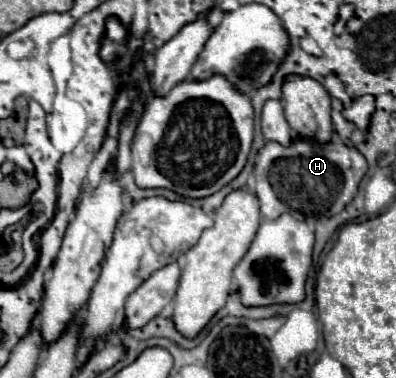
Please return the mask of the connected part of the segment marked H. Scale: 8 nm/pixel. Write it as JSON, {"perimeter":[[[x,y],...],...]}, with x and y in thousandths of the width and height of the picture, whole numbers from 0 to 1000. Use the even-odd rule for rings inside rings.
{"perimeter":[[[747,365],[717,392],[697,376],[677,376],[652,407],[641,455],[641,508],[657,534],[657,566],[677,582],[697,582],[712,566],[732,566],[747,582],[838,577],[889,534],[924,450],[929,434],[919,413],[869,381],[803,381],[793,370]]]}

